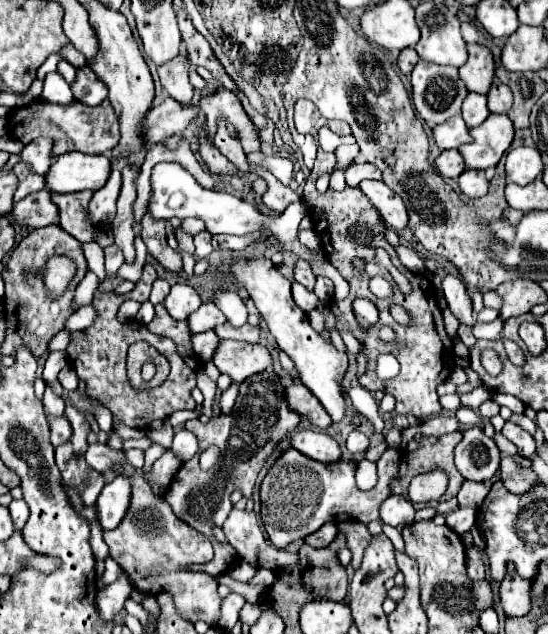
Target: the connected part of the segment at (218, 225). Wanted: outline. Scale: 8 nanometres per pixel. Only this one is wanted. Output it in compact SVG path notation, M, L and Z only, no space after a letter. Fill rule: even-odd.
M158 163L152 169L152 197L148 203L148 215L152 219L186 219L186 217L198 217L206 223L206 231L214 233L228 233L228 235L250 235L250 233L272 233L280 247L292 255L296 255L298 259L304 259L308 263L312 261L326 261L324 251L308 251L308 247L304 247L298 239L298 225L304 217L304 209L300 203L292 203L284 213L280 215L264 215L262 211L258 211L256 205L238 199L230 193L224 191L214 191L214 189L206 189L202 187L184 167L180 167L180 163Z

